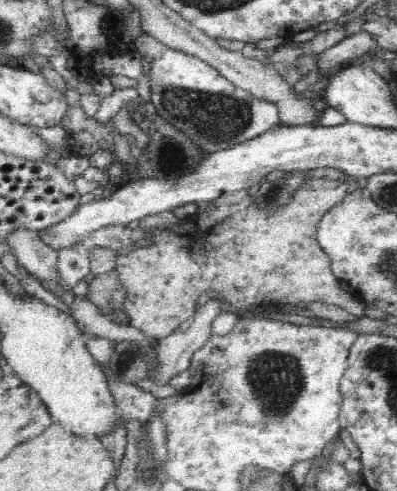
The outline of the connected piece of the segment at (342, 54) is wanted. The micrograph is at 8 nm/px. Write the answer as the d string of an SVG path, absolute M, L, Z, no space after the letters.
M363 30L344 38L333 47L321 52L318 59L318 69L320 69L319 80L326 79L329 71L335 69L337 65L345 65L355 60L361 60L369 51L378 45L377 36L371 32Z

